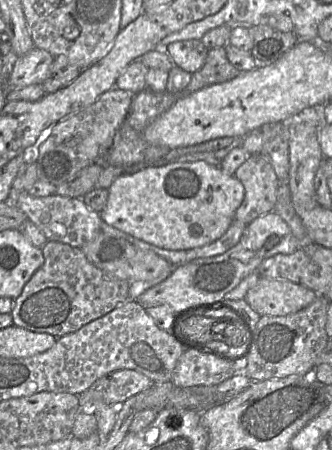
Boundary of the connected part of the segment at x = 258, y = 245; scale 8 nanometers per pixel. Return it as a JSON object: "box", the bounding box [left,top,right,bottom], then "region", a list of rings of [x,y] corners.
{"box":[136,211,298,318],"region":[[[272,211],[247,224],[240,241],[224,254],[176,265],[164,281],[146,290],[136,301],[144,309],[159,305],[168,306],[175,318],[198,306],[226,303],[225,295],[246,276],[256,272],[264,260],[277,254],[292,254],[297,249],[298,243],[290,227]]]}

